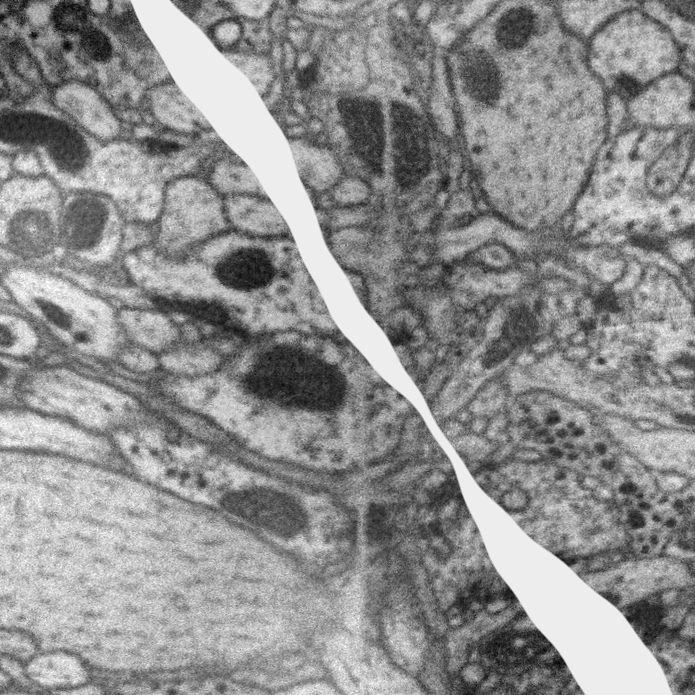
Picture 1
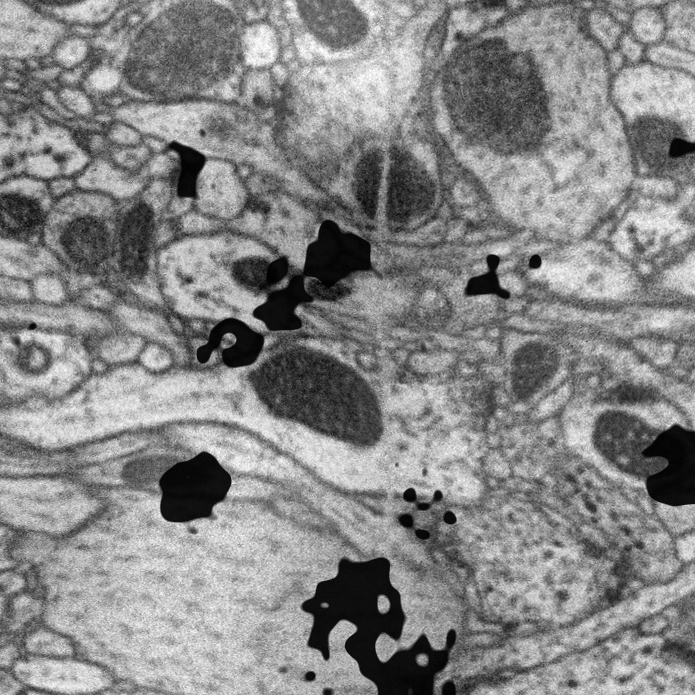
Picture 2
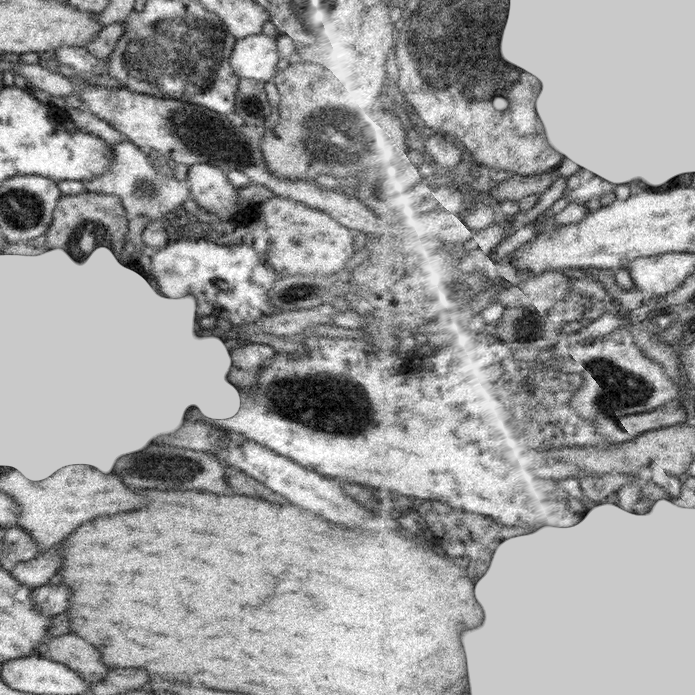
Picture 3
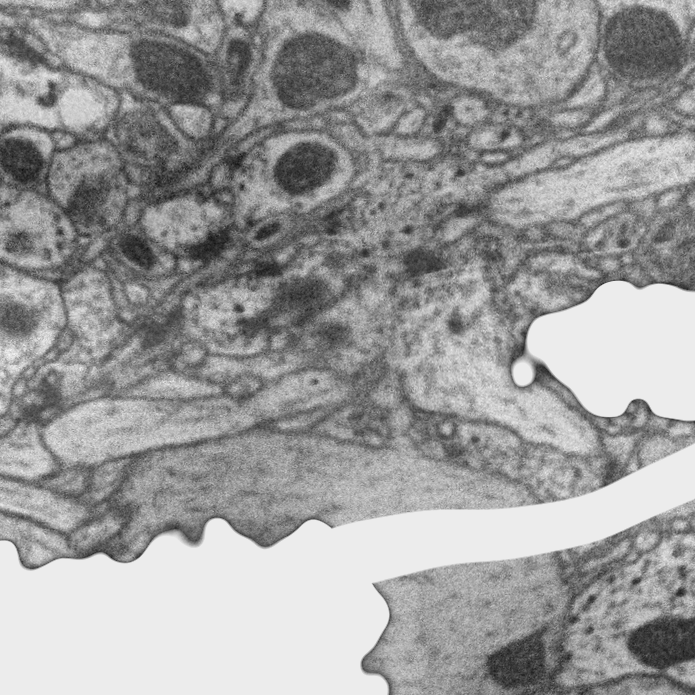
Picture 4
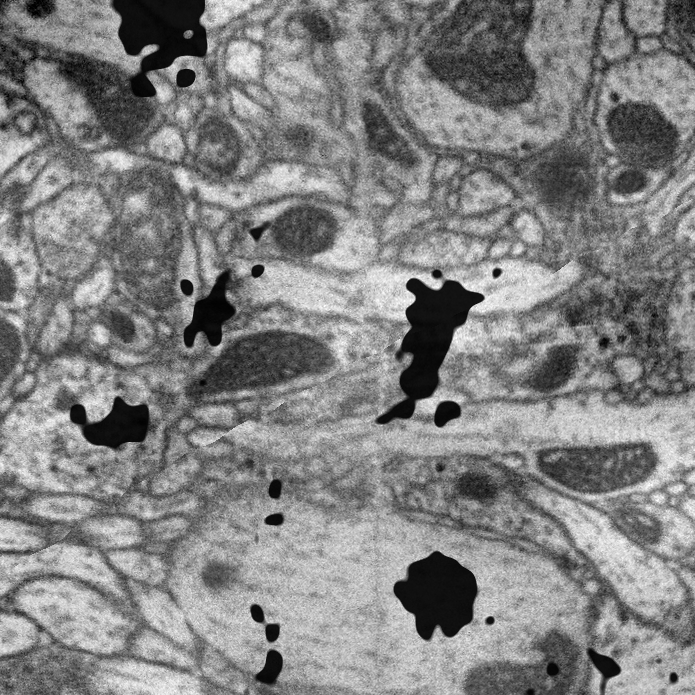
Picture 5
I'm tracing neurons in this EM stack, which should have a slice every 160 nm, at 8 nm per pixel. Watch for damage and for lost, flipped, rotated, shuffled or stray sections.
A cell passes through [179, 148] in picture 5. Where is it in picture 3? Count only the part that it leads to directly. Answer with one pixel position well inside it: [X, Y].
[210, 189]

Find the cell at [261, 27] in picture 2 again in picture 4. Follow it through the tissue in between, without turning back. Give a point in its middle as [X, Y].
[240, 2]

